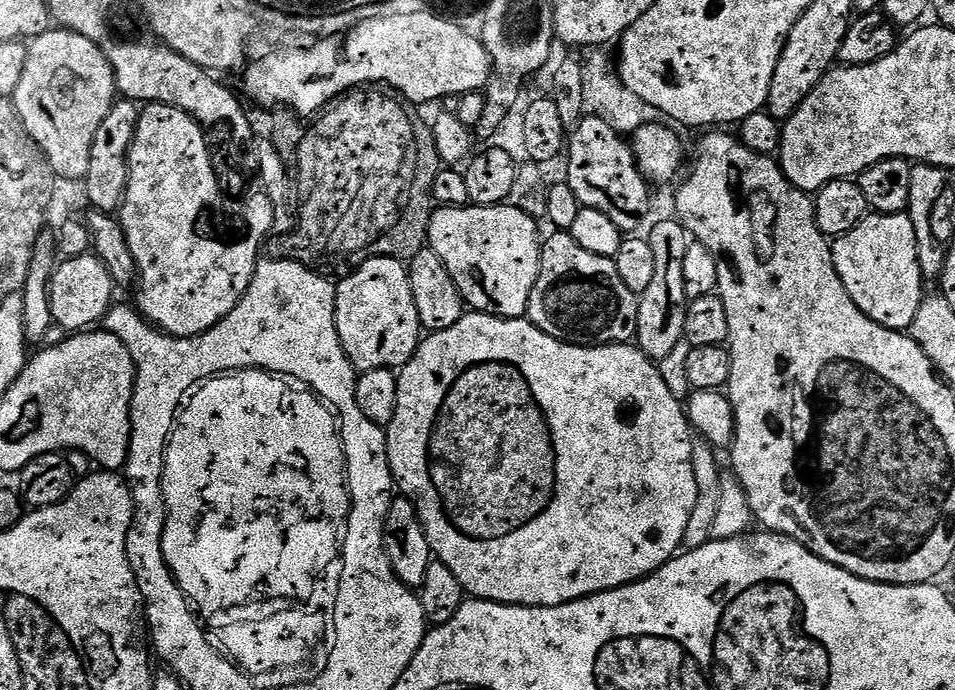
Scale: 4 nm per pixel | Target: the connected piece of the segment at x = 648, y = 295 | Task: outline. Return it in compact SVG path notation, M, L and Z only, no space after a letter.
M669 218L661 224L656 224L646 233L646 239L652 255L652 276L648 279L648 285L639 293L640 301L634 304L634 328L636 324L636 340L641 352L649 361L664 360L672 352L676 344L676 336L668 329L668 315L672 312L672 288L668 285L668 271L673 271L674 258L678 250L686 244L686 233L675 219Z

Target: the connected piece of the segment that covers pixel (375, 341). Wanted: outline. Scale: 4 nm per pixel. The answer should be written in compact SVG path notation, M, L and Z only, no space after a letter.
M370 256L363 263L340 285L335 285L331 303L334 335L353 369L361 373L372 372L375 368L392 370L403 365L416 351L418 321L412 296L397 257Z

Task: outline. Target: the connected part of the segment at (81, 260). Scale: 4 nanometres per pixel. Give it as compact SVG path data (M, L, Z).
M85 254L73 260L61 259L52 271L48 283L49 312L55 327L69 328L75 334L93 327L92 319L103 318L114 304L112 288L114 281L107 266L94 254Z

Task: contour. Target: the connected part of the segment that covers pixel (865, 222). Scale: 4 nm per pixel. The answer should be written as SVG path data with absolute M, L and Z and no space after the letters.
M907 211L885 212L865 215L864 219L857 222L845 236L837 236L831 241L832 264L846 294L862 314L866 314L884 328L911 329L916 317L922 299L922 277L917 256L916 234L916 227L914 222L910 222Z

